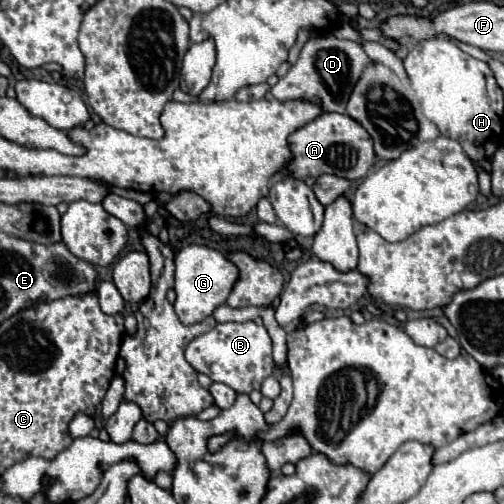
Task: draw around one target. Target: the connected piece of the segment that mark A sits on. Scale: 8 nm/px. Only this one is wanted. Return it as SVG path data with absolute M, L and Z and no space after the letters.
M324 112L314 122L296 130L288 138L288 142L294 154L292 162L288 164L288 172L294 178L302 178L302 180L308 176L318 178L320 174L334 174L354 182L354 180L362 180L376 162L372 136L366 132L366 128L360 122L356 122L348 114Z

